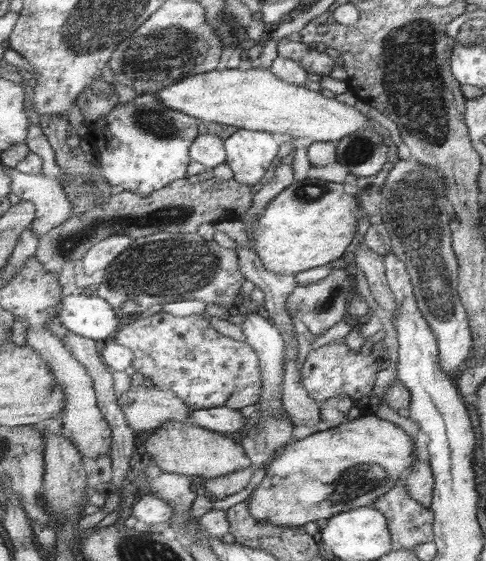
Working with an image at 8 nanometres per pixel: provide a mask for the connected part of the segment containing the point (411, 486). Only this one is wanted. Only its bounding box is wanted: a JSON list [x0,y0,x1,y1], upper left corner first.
[405,459,436,508]

